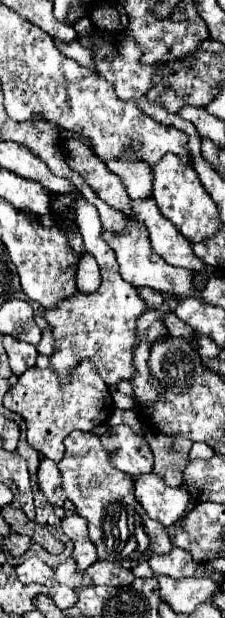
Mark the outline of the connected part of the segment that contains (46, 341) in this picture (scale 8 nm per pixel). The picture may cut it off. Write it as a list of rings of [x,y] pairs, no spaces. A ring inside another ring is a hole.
[[[37,317],[35,321],[37,321],[37,325],[39,325],[41,333],[43,333],[43,337],[41,337],[39,345],[37,345],[37,351],[41,355],[51,355],[53,353],[53,335],[49,331],[49,325],[45,325],[45,317]]]

